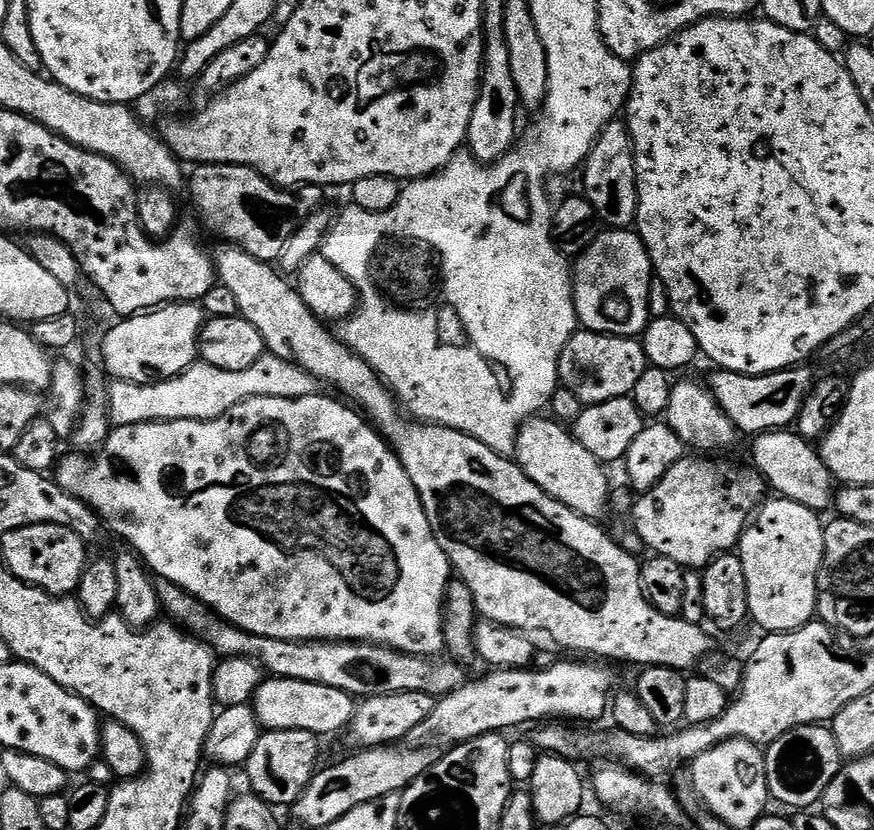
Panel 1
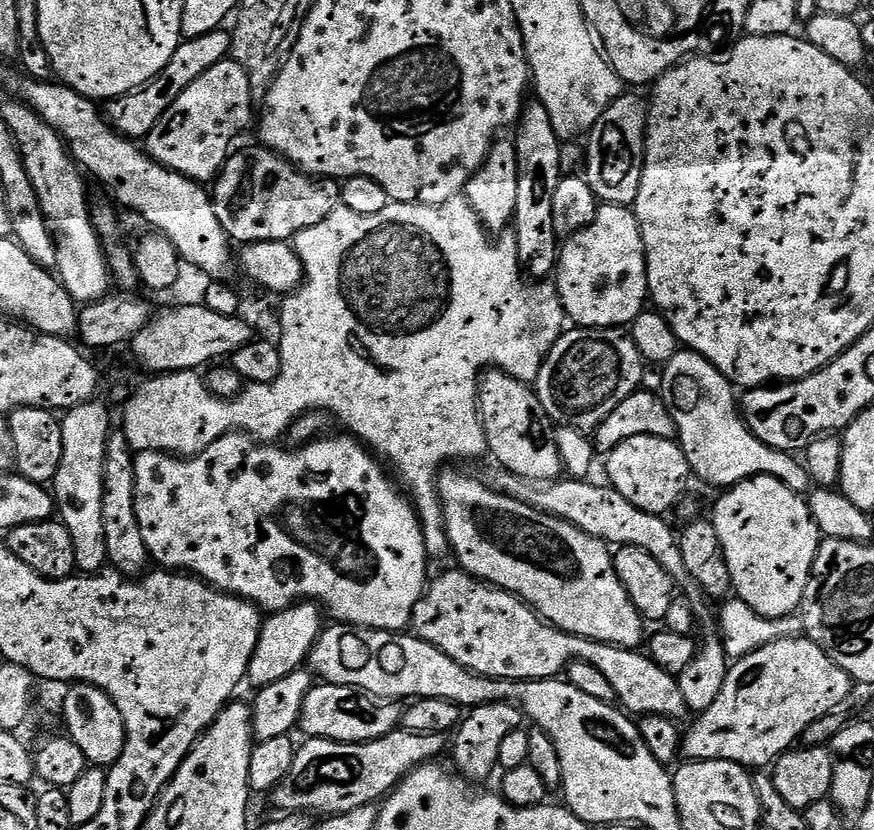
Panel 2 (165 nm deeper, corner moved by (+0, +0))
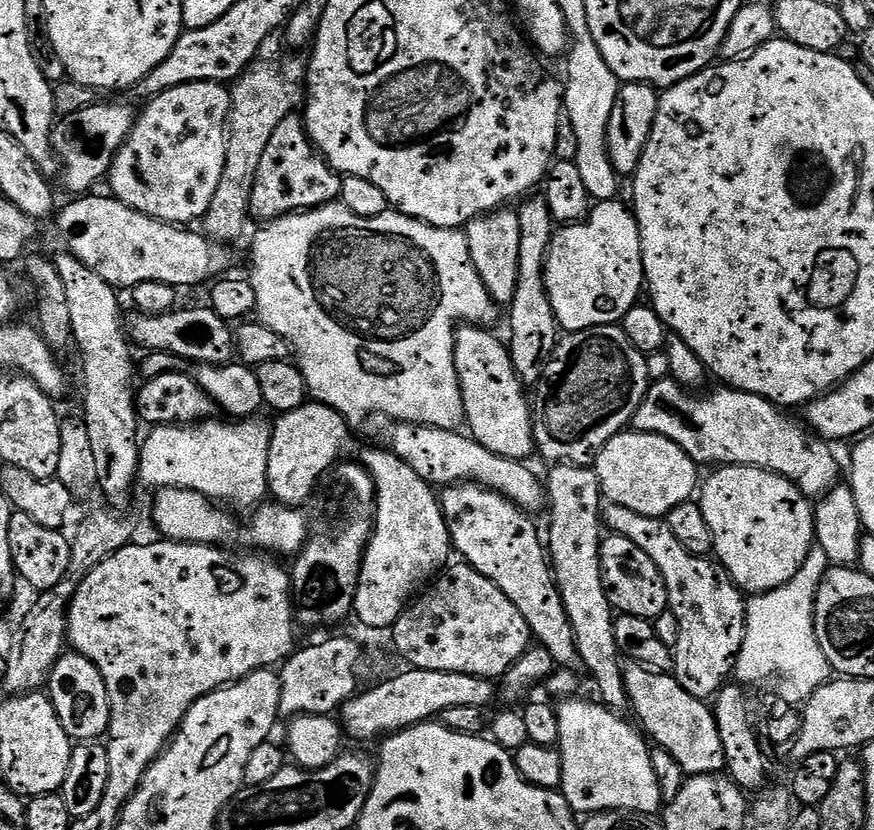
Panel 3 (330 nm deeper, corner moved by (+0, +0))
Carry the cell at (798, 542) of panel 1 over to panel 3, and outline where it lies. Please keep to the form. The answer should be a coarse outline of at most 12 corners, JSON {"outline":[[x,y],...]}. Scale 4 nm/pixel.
{"outline":[[720,466],[699,489],[715,559],[745,594],[786,586],[814,547],[785,476]]}

